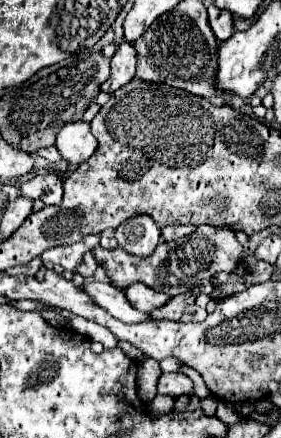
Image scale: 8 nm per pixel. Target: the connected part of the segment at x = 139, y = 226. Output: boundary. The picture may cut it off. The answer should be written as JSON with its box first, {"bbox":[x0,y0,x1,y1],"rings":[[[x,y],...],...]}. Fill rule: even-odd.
{"bbox":[115,214,161,256],"rings":[[[141,214],[131,216],[129,220],[125,220],[125,224],[117,226],[115,238],[123,250],[135,256],[149,256],[159,244],[161,230],[157,228],[157,224],[153,224],[151,216]]]}

